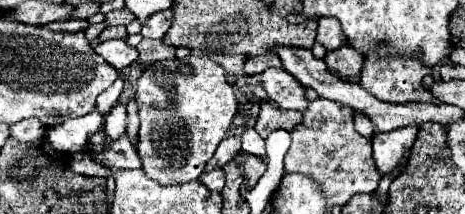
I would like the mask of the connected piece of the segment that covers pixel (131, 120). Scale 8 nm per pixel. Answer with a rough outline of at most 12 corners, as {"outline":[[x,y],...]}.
{"outline":[[127,104],[127,136],[137,144],[139,116],[137,104]]}

